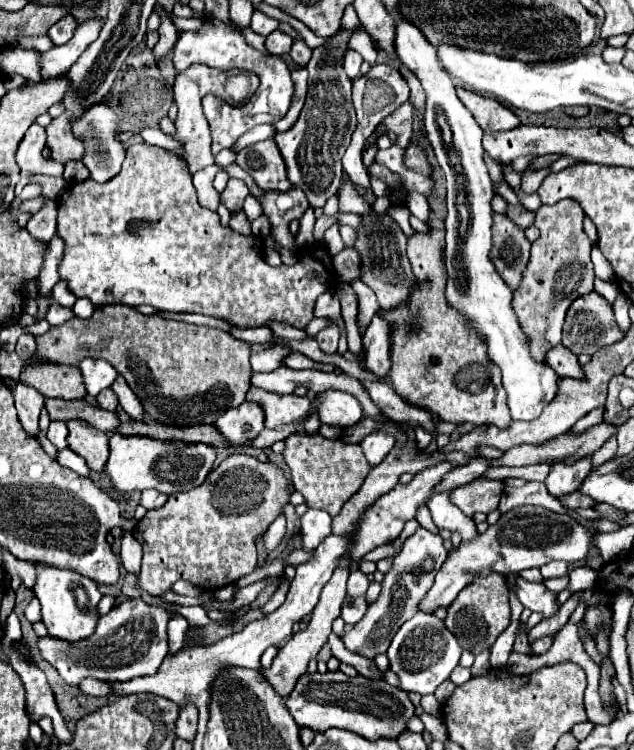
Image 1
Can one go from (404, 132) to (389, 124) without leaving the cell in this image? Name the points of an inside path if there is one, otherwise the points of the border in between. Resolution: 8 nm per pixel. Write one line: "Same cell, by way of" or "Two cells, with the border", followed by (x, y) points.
Same cell, by way of (398, 128)

